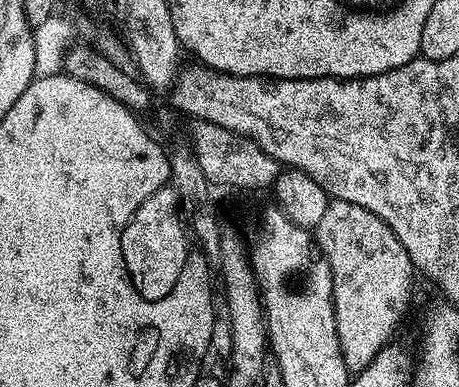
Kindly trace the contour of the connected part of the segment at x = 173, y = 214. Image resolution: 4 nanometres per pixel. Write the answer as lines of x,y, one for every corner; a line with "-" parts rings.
170,184
162,186
155,194
148,196
144,204
134,209
134,215
130,217
122,233
122,255
126,265
126,275
130,277
130,282
139,296
149,302
162,298
163,287
154,286
154,281
161,276
162,270
177,271
186,262
186,256
192,250
188,226
186,222
182,223
178,202
180,203
178,191

